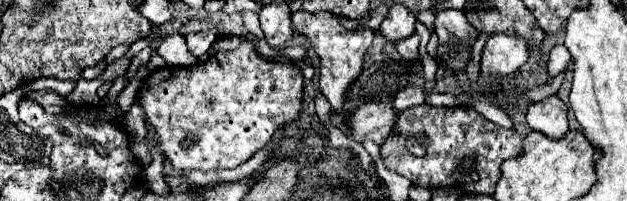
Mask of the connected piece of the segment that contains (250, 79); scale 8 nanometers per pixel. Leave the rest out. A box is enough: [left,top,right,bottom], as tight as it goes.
[138,41,304,171]

